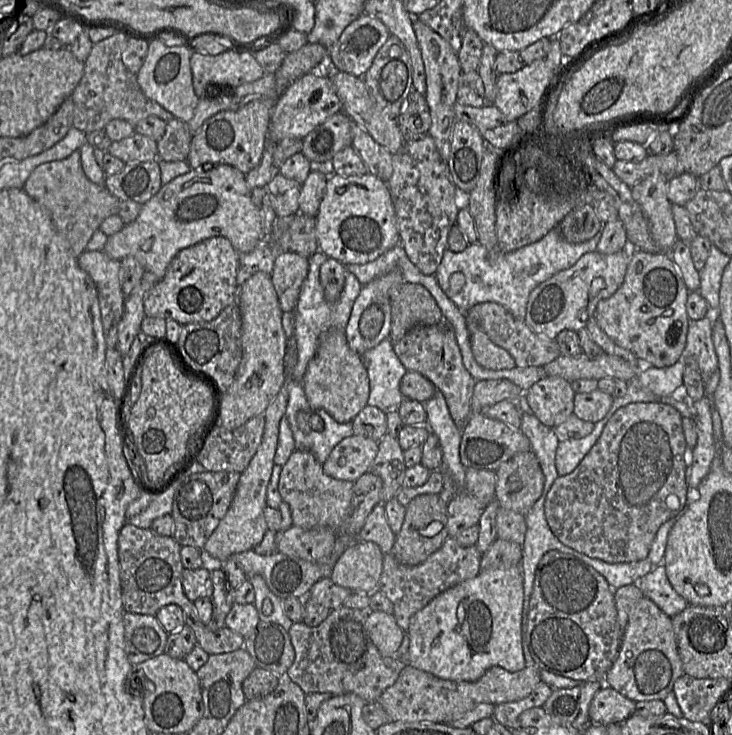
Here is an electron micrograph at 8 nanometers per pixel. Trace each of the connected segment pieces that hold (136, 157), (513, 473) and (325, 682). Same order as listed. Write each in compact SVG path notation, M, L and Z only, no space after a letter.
M135 132L127 138L112 142L107 152L124 163L151 161L158 156L157 141Z
M532 450L517 453L496 470L495 498L500 507L526 516L541 497L545 476Z
M341 606L331 610L327 618L316 627L309 627L302 622L293 623L287 631L295 659L286 672L286 679L297 684L305 694L353 693L366 703L377 702L383 691L395 683L407 662L381 656L367 634L368 614L368 610Z

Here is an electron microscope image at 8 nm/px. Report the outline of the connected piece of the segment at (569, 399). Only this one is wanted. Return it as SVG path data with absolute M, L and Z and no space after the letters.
M546 376L527 391L533 414L546 426L554 428L574 411L575 391L571 382L559 376Z

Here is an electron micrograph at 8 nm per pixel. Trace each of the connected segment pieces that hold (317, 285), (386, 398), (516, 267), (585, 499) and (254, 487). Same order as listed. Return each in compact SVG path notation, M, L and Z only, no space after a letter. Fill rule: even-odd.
M318 250L309 257L309 269L294 309L294 337L297 344L298 361L292 370L293 380L302 383L308 363L313 358L317 347L325 335L332 329L345 329L357 296L360 294L362 284L355 275L346 270L345 284L340 298L336 303L328 303L324 298L324 289L320 282L319 270L328 257Z
M389 338L384 339L377 346L365 352L362 355L362 359L368 373L370 386L367 405L377 407L386 414L392 411L398 411L400 404L406 400L400 391L400 383L407 370L397 357L393 343Z
M559 227L551 229L540 240L511 252L498 252L495 259L488 259L488 250L480 243L469 244L461 252L453 252L448 247L434 274L439 286L447 297L463 313L478 303L496 302L506 308L515 318L524 320L530 293L539 284L556 273L570 268L582 255L596 251L602 231L582 243L569 243L561 236ZM455 272L462 272L466 282L458 293L450 290L449 279Z
M632 402L619 408L608 419L599 439L579 465L571 473L565 476L559 476L547 493L544 505L545 518L557 539L578 553L607 563L629 563L647 558L659 527L667 520L677 518L685 510L687 503L689 503L686 468L687 459L689 461L687 451L690 448L687 446L684 436L682 418L682 415L676 408L661 402Z
M283 383L281 389L263 413L265 426L261 443L246 469L240 474L232 503L226 515L204 545L206 552L222 562L228 560L233 554L253 550L261 543L267 531L264 518L264 509L267 507L267 487L275 465L274 456L278 445L279 425L285 415L288 397L288 387L285 387Z

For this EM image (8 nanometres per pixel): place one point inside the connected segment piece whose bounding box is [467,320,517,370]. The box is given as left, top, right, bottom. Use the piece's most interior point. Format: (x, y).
(489, 355)

